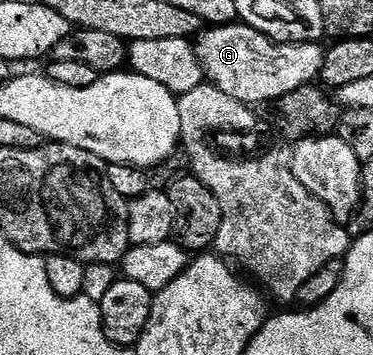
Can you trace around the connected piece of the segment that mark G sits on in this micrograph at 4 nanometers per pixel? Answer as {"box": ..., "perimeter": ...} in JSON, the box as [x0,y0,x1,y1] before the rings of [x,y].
{"box":[195,21,325,105],"perimeter":[[[240,21],[213,26],[205,30],[198,41],[200,43],[197,42],[195,48],[204,66],[207,82],[217,87],[225,99],[234,99],[245,105],[267,105],[278,97],[286,97],[286,93],[294,93],[294,89],[315,84],[320,78],[325,53],[320,43],[278,43]]]}

